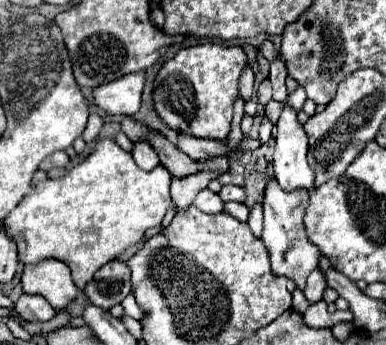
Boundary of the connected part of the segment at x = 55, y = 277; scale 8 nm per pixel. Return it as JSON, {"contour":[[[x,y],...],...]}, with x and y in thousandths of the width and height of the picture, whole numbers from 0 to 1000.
{"contour":[[[109,754],[93,765],[67,765],[52,806],[62,852],[98,852],[135,881],[135,893],[161,899],[192,864],[202,835],[181,806],[181,777],[155,754]]]}

